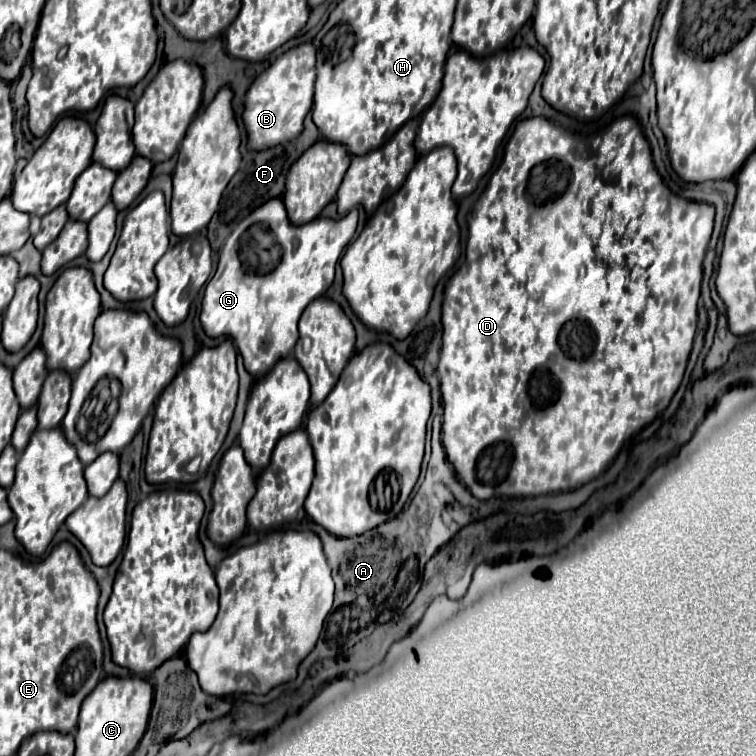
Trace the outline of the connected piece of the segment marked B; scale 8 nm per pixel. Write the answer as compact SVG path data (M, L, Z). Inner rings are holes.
M303 43L283 53L267 71L263 71L245 95L243 123L247 131L247 147L251 151L265 151L287 141L293 141L303 131L303 119L313 105L315 85L315 47Z

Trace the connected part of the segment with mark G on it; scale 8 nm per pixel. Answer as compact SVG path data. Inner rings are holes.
M271 199L269 203L261 205L233 229L221 249L217 271L205 287L201 309L203 331L209 337L231 337L243 357L247 373L255 379L267 375L279 359L293 353L293 347L299 339L297 323L301 313L313 299L321 297L331 287L341 251L345 251L345 247L351 243L355 231L357 209L349 211L337 221L317 217L311 223L295 227L289 223L281 199ZM253 223L267 223L275 233L275 239L279 239L279 245L283 247L281 263L269 275L245 273L239 263L237 241Z

